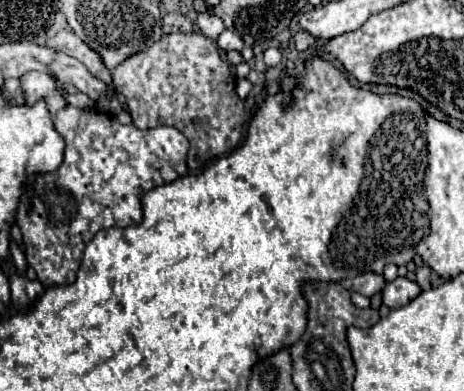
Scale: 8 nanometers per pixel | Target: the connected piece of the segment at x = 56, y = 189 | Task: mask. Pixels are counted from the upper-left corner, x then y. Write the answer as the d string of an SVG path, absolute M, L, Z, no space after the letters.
M30 71L20 77L20 83L22 83L22 89L26 91L28 103L36 103L40 97L46 99L54 125L66 141L66 151L64 151L64 161L60 169L38 175L34 185L34 197L30 201L26 195L22 197L18 207L18 227L24 237L26 259L30 267L36 271L40 283L44 287L70 285L76 281L76 273L78 273L86 243L100 229L108 229L108 227L124 229L124 227L138 225L142 221L142 195L158 185L172 183L174 179L184 177L188 173L186 153L190 143L174 127L154 127L154 129L140 131L134 125L122 125L112 113L108 115L86 113L82 109L76 109L68 105L68 101L62 95L56 93L56 83L46 73Z

